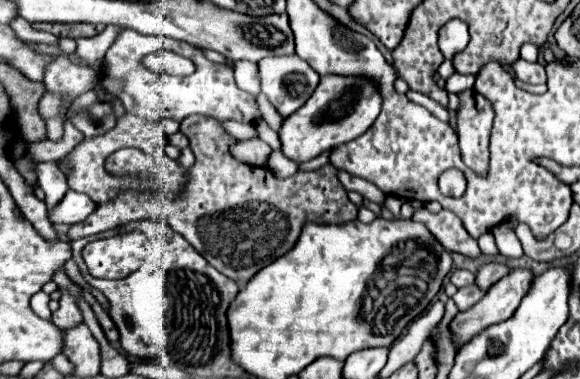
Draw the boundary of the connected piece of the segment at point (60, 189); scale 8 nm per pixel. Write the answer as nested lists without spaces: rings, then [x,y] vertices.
[[[40,162],[36,166],[36,172],[38,172],[38,184],[46,194],[46,206],[48,210],[52,210],[60,204],[60,200],[68,190],[66,176],[62,174],[56,162]]]

